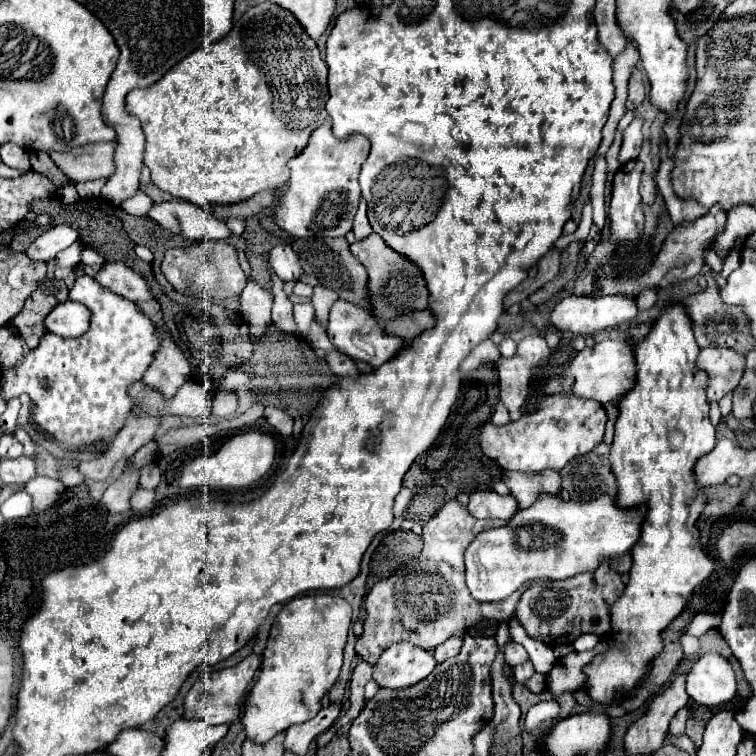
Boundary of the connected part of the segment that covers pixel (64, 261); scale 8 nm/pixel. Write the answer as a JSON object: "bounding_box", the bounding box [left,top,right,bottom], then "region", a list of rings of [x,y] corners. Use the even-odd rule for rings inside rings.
{"bounding_box":[56,242,82,268],"region":[[[74,242],[70,248],[66,248],[62,254],[56,256],[56,262],[60,268],[72,268],[80,262],[80,252],[82,252],[82,244],[80,242]]]}

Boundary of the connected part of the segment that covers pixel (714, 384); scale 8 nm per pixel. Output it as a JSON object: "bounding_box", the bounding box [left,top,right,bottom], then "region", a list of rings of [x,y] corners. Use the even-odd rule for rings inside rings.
{"bounding_box":[698,348,746,400],"region":[[[704,348],[698,356],[698,368],[706,370],[710,376],[708,400],[720,400],[724,394],[732,392],[742,378],[744,366],[746,356],[732,348]]]}

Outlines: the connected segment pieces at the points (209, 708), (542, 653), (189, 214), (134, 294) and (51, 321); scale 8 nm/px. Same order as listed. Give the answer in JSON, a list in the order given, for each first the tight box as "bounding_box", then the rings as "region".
[{"bounding_box":[182,654,260,726],"region":[[[250,654],[248,658],[244,658],[240,664],[236,664],[234,668],[224,668],[218,672],[208,672],[202,674],[196,684],[190,688],[190,692],[184,698],[184,714],[182,718],[198,718],[210,726],[218,726],[218,724],[234,724],[240,722],[242,716],[242,700],[246,696],[248,684],[252,682],[256,670],[260,666],[260,660],[256,654]]]},{"bounding_box":[510,618,556,674],"region":[[[516,618],[510,620],[510,630],[514,630],[514,634],[512,634],[514,638],[512,638],[512,640],[520,642],[520,644],[528,650],[528,654],[530,654],[530,662],[534,664],[536,672],[540,672],[540,674],[548,674],[550,668],[552,668],[554,662],[556,662],[552,648],[550,648],[550,646],[544,646],[544,644],[540,644],[540,642],[536,642],[536,640],[532,640],[530,636],[526,636],[524,628],[518,624]]]},{"bounding_box":[148,202,232,240],"region":[[[160,202],[150,208],[148,216],[162,228],[188,240],[224,240],[232,236],[222,220],[192,202]]]},{"bounding_box":[94,262,154,302],"region":[[[106,262],[100,272],[94,276],[102,286],[110,288],[114,294],[130,300],[130,302],[144,302],[144,300],[154,300],[146,280],[124,266],[122,262]]]},{"bounding_box":[46,300,92,338],"region":[[[66,300],[64,304],[58,304],[48,316],[46,316],[46,328],[52,334],[58,334],[62,338],[78,338],[88,332],[92,312],[78,302]]]}]

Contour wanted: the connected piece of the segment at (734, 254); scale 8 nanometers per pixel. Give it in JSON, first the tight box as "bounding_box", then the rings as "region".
{"bounding_box":[722,250,740,278],"region":[[[730,250],[728,260],[726,260],[726,266],[724,266],[724,270],[722,270],[722,276],[728,278],[730,272],[734,272],[738,266],[740,266],[740,252],[738,252],[738,250]]]}

